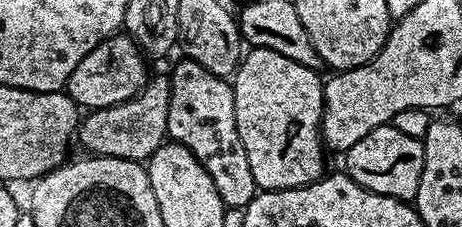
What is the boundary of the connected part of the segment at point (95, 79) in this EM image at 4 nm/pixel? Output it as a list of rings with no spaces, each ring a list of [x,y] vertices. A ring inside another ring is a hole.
[[[116,34],[110,38],[100,40],[97,47],[89,50],[81,62],[67,79],[65,91],[76,105],[83,110],[108,108],[114,104],[125,102],[133,98],[143,89],[149,79],[147,68],[143,65],[144,53],[138,44],[126,34]]]

